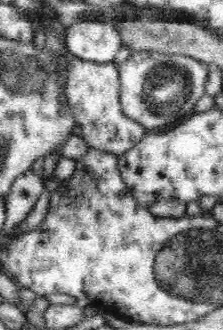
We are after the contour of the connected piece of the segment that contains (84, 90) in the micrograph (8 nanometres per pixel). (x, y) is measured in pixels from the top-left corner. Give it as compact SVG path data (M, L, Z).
M69 55L66 74L65 96L75 125L72 134L80 135L88 145L87 149L123 155L143 139L147 131L123 113L120 104L119 70L115 62L95 63Z

